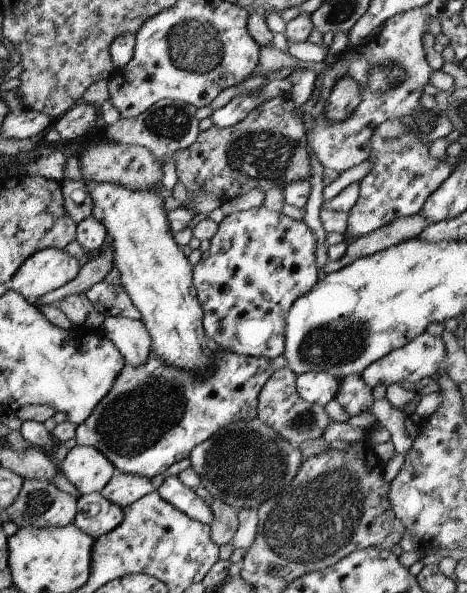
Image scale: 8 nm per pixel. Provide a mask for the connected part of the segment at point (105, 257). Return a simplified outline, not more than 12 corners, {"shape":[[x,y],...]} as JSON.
{"shape":[[110,247],[79,267],[62,287],[29,300],[58,305],[66,296],[83,294],[112,269]]}

